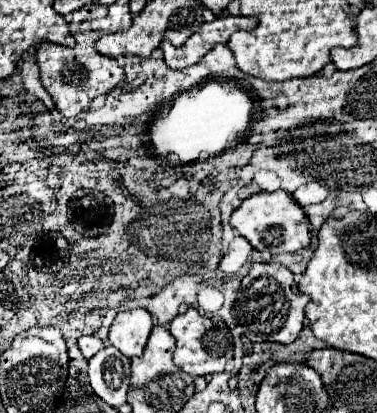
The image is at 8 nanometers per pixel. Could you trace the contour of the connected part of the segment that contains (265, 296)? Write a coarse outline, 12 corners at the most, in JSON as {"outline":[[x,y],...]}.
{"outline":[[253,264],[235,316],[251,342],[291,344],[309,298],[283,264]]}

